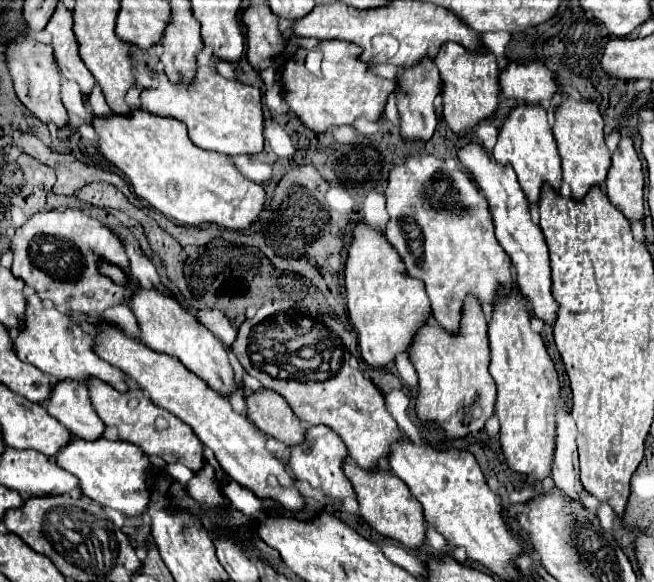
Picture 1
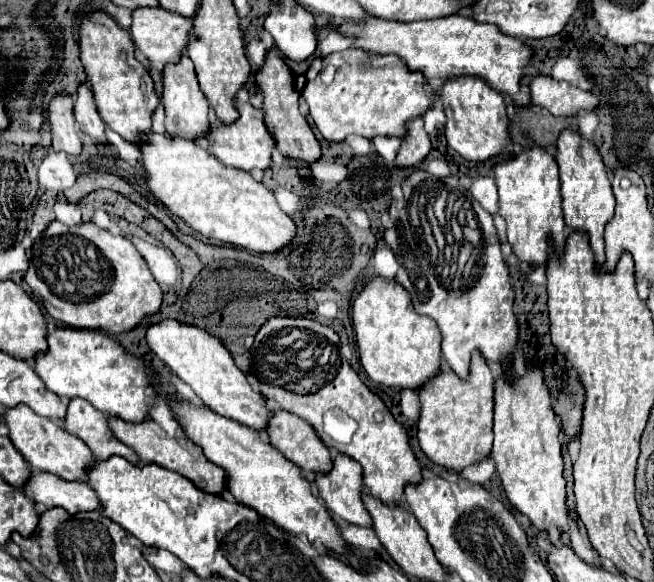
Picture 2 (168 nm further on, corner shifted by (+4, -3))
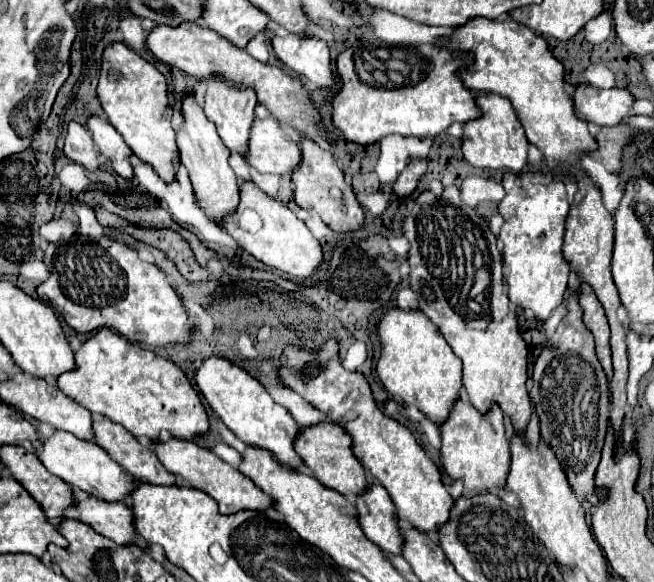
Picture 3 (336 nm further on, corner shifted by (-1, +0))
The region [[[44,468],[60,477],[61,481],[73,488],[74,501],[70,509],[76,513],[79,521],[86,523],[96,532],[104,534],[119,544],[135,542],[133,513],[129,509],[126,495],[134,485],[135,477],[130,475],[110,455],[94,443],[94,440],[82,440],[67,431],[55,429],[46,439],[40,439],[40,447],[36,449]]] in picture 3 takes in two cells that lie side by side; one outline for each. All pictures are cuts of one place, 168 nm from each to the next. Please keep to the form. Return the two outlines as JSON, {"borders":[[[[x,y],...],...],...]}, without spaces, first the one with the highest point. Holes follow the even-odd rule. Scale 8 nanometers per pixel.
{"borders":[[[[55,429],[49,437],[40,439],[40,447],[36,449],[35,455],[48,472],[60,477],[68,486],[91,493],[101,500],[125,502],[126,495],[135,482],[135,477],[113,461],[102,447],[94,443],[94,440],[82,440],[61,429]]],[[[78,488],[73,490],[74,501],[70,509],[79,521],[86,523],[96,532],[104,534],[119,544],[135,542],[133,513],[127,501],[106,501],[85,493]]]]}

